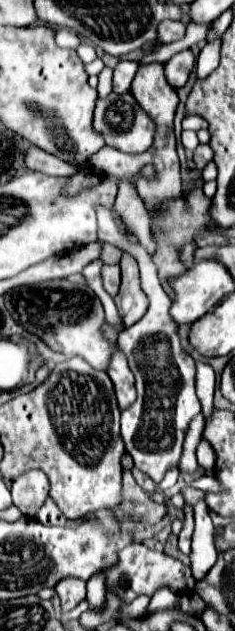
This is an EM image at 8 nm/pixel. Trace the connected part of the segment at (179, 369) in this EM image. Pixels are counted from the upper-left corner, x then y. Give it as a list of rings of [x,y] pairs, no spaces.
[[[97,205],[95,211],[99,223],[99,239],[115,247],[123,247],[139,261],[141,287],[149,299],[149,309],[143,315],[143,319],[123,329],[123,333],[117,339],[119,349],[125,353],[129,369],[135,375],[135,387],[137,387],[137,401],[127,411],[121,413],[121,437],[125,441],[127,453],[135,461],[135,467],[147,473],[155,483],[159,483],[165,477],[165,471],[171,465],[179,463],[187,427],[191,419],[201,413],[201,403],[195,393],[195,361],[179,345],[179,337],[175,331],[177,325],[171,323],[169,317],[171,299],[167,297],[157,279],[151,255],[147,255],[143,247],[133,245],[125,239],[125,235],[115,225],[111,209]]]

